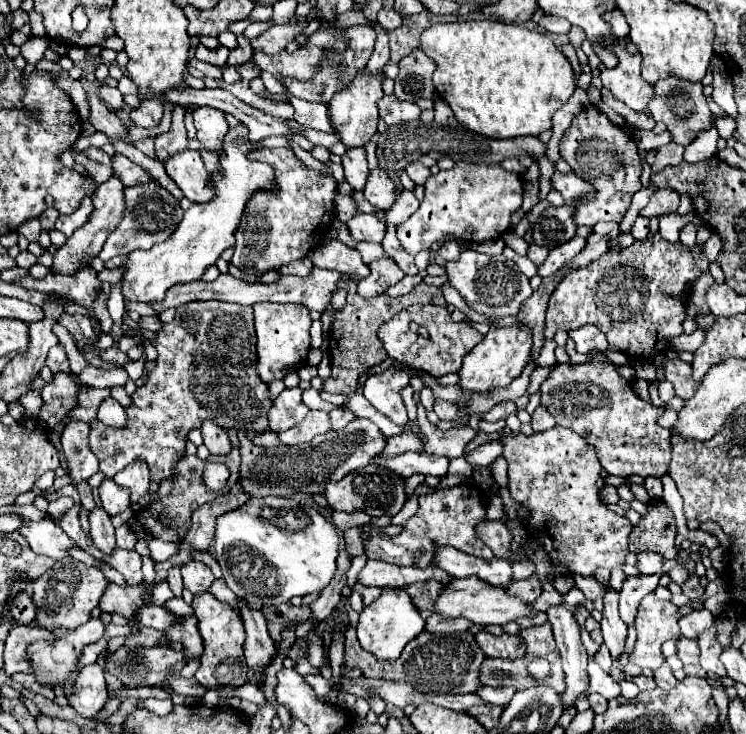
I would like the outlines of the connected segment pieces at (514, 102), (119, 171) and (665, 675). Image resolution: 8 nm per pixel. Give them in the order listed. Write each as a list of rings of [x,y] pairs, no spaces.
[[[493,21],[437,23],[423,31],[421,49],[437,63],[437,69],[433,73],[433,85],[439,97],[445,99],[453,109],[457,121],[463,127],[493,139],[539,135],[551,129],[553,113],[567,103],[577,87],[569,59],[551,41],[551,37],[519,25]]]
[[[115,153],[113,155],[113,175],[117,175],[117,179],[123,183],[123,185],[135,185],[135,183],[147,183],[147,181],[153,181],[153,177],[143,171],[139,165],[135,165],[133,161],[129,161],[125,155],[121,153]]]
[[[663,665],[661,669],[657,669],[657,671],[653,673],[653,677],[655,677],[657,685],[659,685],[661,689],[665,689],[665,691],[669,691],[669,689],[673,689],[673,687],[677,685],[677,679],[675,679],[675,675],[671,673],[669,665]]]

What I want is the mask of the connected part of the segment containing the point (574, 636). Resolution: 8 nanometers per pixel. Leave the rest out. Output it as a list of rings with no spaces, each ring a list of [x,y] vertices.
[[[553,605],[547,609],[547,617],[563,659],[567,687],[559,697],[563,703],[563,711],[567,711],[569,707],[575,707],[577,699],[589,689],[587,649],[581,643],[577,621],[569,609],[565,609],[563,605]]]

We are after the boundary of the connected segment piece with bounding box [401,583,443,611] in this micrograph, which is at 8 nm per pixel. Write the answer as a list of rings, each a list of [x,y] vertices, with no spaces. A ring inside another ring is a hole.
[[[415,583],[409,587],[401,587],[403,591],[409,591],[409,595],[413,595],[413,603],[417,603],[419,611],[433,611],[433,603],[441,593],[441,585],[439,583]]]

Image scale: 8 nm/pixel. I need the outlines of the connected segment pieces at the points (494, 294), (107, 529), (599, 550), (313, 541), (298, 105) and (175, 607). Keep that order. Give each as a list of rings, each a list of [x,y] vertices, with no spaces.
[[[465,249],[461,253],[459,261],[445,263],[445,271],[447,271],[449,283],[459,291],[459,295],[465,299],[465,303],[473,311],[487,315],[487,317],[517,315],[519,305],[533,293],[529,279],[505,255],[483,255],[473,249]]]
[[[95,507],[89,515],[89,523],[91,523],[91,539],[95,547],[101,553],[109,555],[115,549],[115,529],[109,521],[109,515],[101,507]]]
[[[553,427],[545,433],[533,433],[531,437],[519,433],[519,435],[503,435],[501,437],[505,453],[503,457],[509,463],[509,491],[513,499],[527,511],[527,531],[531,537],[537,537],[545,551],[549,553],[551,561],[555,565],[565,567],[571,573],[581,573],[581,575],[591,575],[599,567],[623,567],[625,557],[629,553],[629,533],[631,533],[631,523],[627,517],[619,517],[613,511],[609,511],[601,499],[599,491],[603,487],[603,477],[601,477],[601,465],[599,459],[581,439],[577,433],[565,429],[565,427]]]
[[[261,497],[249,499],[239,509],[225,513],[215,525],[215,559],[221,565],[227,587],[243,601],[255,605],[281,605],[293,597],[323,591],[337,569],[337,531],[315,507],[301,507],[293,499]]]
[[[293,97],[291,105],[295,107],[295,121],[305,125],[305,127],[313,127],[317,131],[325,131],[325,133],[333,133],[333,127],[329,123],[329,113],[327,113],[327,105],[323,103],[309,103],[303,99]]]
[[[173,597],[165,603],[165,607],[179,616],[192,615],[194,613],[191,605],[189,606],[181,597]]]

